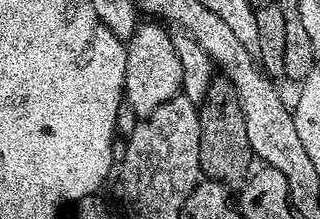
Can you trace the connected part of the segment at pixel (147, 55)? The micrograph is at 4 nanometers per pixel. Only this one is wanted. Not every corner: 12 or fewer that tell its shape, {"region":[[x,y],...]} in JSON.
{"region":[[144,21],[126,46],[126,107],[146,117],[181,94],[167,26]]}

